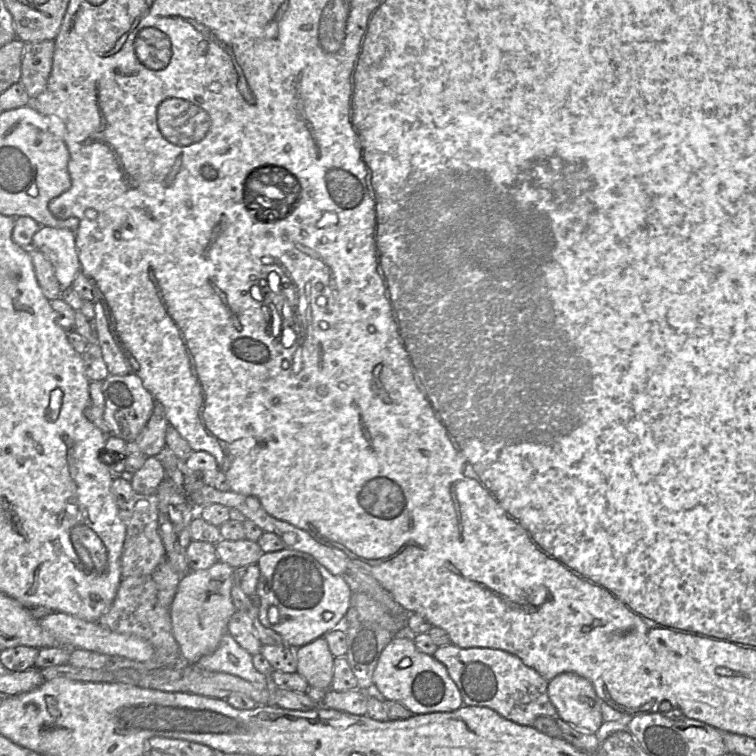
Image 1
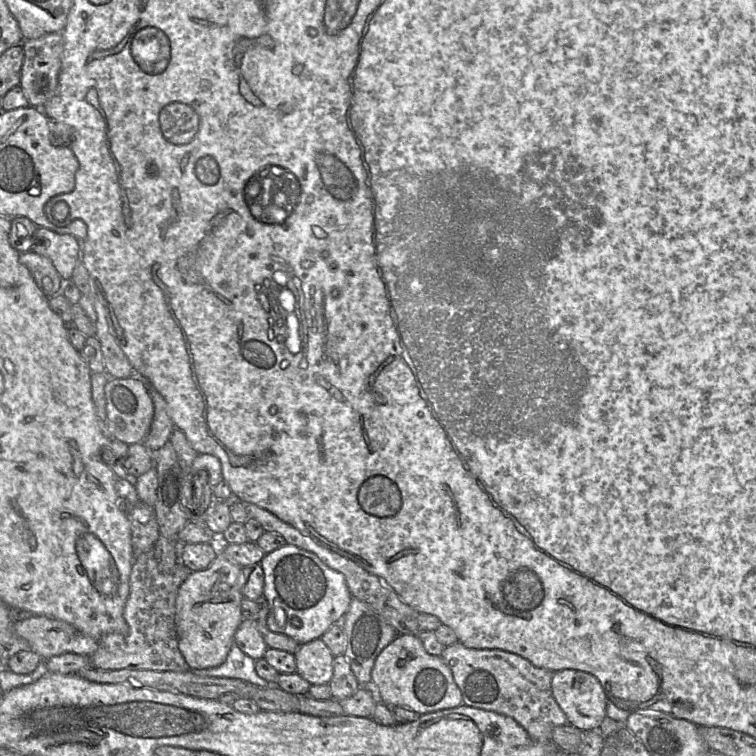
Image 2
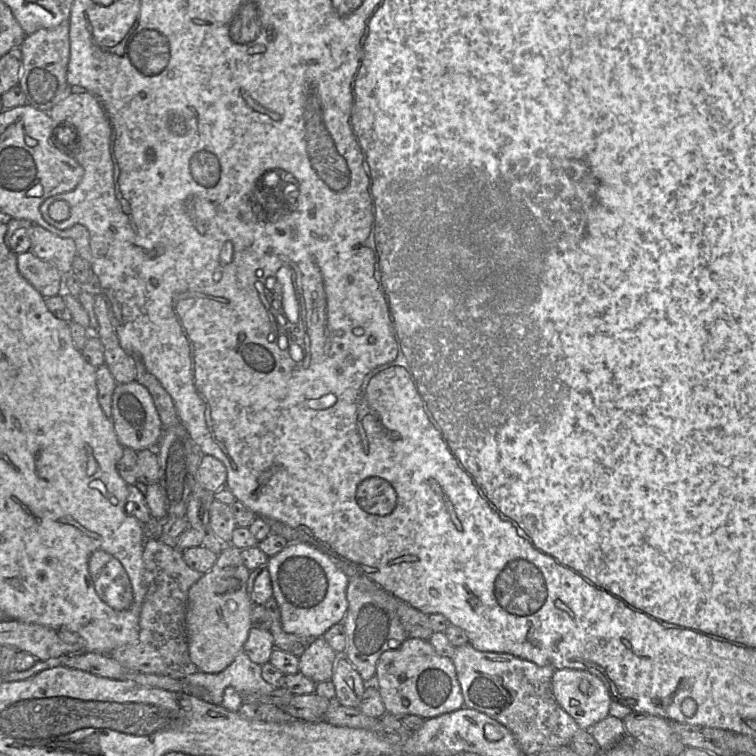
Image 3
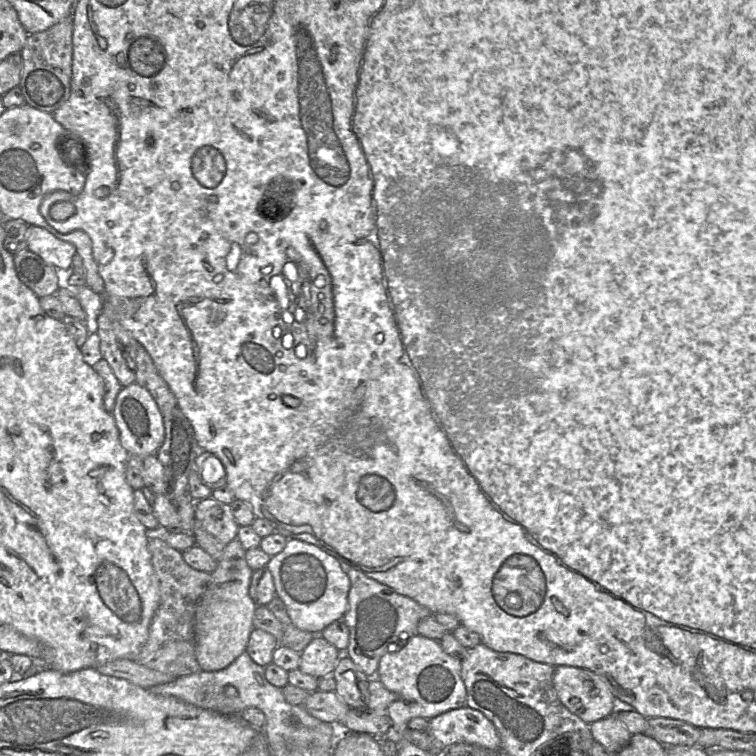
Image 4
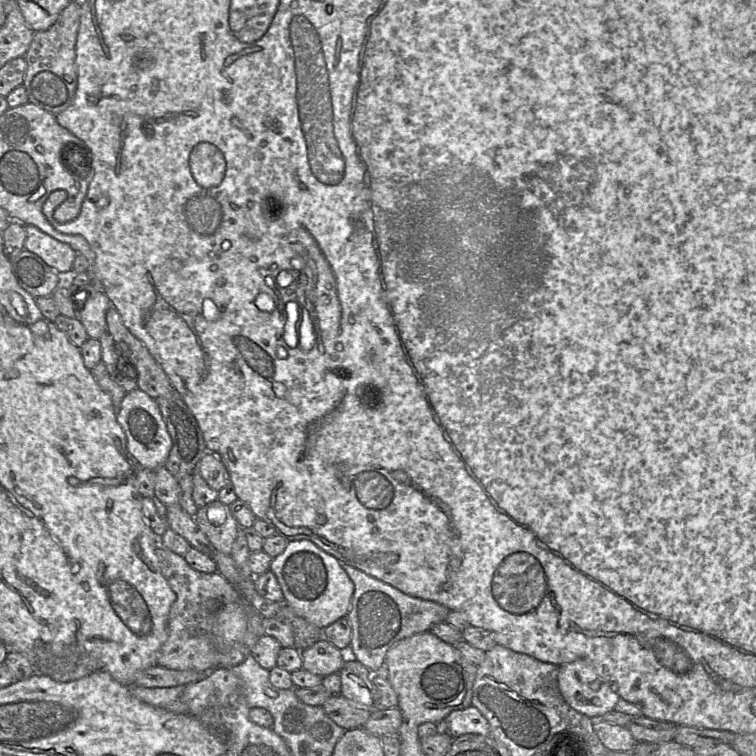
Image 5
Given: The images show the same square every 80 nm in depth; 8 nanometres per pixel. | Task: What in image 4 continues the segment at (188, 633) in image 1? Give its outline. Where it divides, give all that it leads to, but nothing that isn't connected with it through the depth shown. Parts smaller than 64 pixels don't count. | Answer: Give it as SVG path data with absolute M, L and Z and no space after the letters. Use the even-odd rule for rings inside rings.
M235 538L223 551L211 580L200 598L195 612L195 656L201 670L218 671L229 666L247 647L254 629L253 618L258 606L249 595L253 570L245 559L246 550Z

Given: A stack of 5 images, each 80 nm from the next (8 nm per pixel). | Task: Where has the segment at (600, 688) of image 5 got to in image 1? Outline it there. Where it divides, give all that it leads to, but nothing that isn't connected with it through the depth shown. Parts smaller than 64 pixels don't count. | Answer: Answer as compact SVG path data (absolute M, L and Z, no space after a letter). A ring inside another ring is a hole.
M561 673L548 682L547 691L557 716L566 723L591 734L601 727L603 701L588 679L575 673Z

